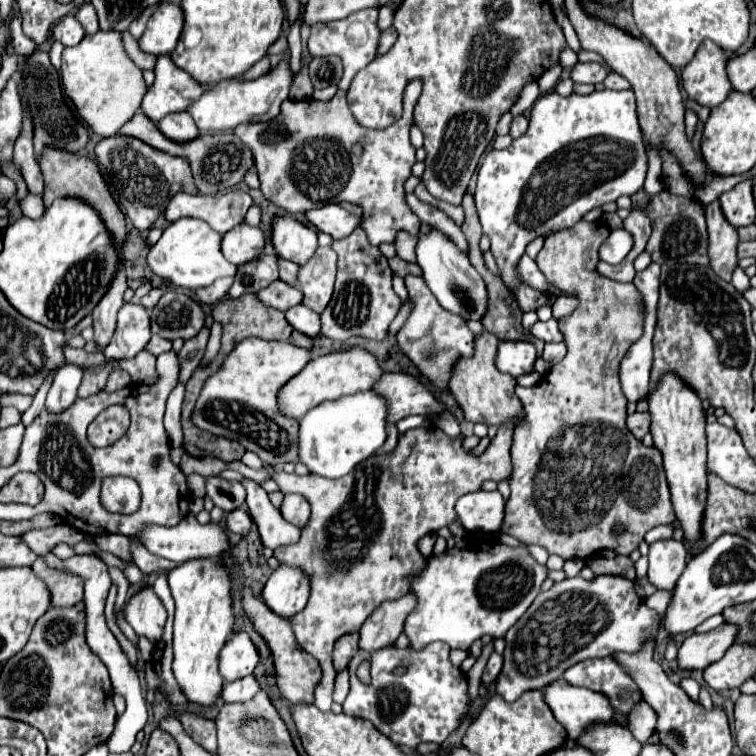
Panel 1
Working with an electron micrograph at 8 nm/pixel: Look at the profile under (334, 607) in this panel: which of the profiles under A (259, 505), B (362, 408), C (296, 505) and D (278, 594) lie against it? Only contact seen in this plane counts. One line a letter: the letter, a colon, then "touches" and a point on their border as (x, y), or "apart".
A: touches (290, 543)
B: touches (344, 475)
C: touches (307, 501)
D: touches (308, 584)

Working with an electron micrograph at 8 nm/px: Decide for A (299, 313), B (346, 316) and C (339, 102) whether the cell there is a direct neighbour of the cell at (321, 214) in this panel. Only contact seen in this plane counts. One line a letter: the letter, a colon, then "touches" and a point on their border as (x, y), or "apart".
A: apart
B: touches (347, 236)
C: touches (321, 207)

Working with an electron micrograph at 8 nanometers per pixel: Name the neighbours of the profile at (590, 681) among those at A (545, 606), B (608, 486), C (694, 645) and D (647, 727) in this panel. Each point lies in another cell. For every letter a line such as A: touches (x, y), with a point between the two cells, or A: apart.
A: touches (585, 660)
B: apart
C: apart
D: touches (635, 706)

